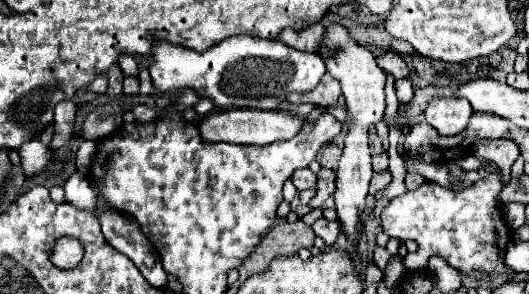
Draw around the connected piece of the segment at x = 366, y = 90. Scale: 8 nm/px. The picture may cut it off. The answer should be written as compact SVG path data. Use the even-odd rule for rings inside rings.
M340 23L326 25L324 39L318 47L318 55L322 55L322 59L328 67L328 73L340 81L342 95L346 99L346 111L348 111L350 125L348 125L348 135L344 141L342 157L340 157L338 171L336 171L336 213L338 213L338 221L342 223L342 229L348 233L348 237L356 237L356 225L364 211L370 180L374 175L368 144L368 129L384 117L384 85L386 85L388 73L376 63L374 55L366 47L358 45L350 37L350 31Z

